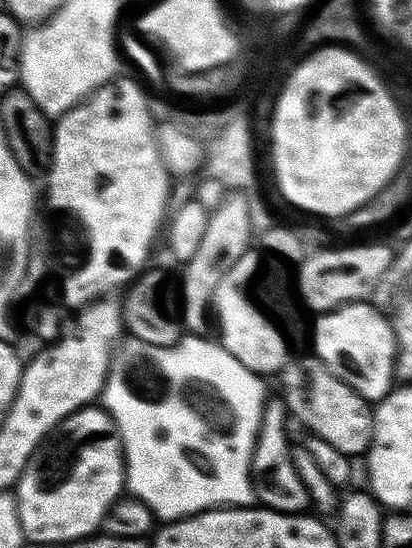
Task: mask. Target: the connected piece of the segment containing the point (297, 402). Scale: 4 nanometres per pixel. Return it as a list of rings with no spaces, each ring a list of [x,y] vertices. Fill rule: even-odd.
[[[308,355],[300,361],[288,360],[281,370],[283,394],[281,400],[287,407],[288,414],[295,417],[308,430],[308,434],[325,439],[329,447],[348,455],[366,454],[371,446],[371,426],[373,409],[368,401],[349,383],[345,383],[332,369],[327,368],[318,357]]]

